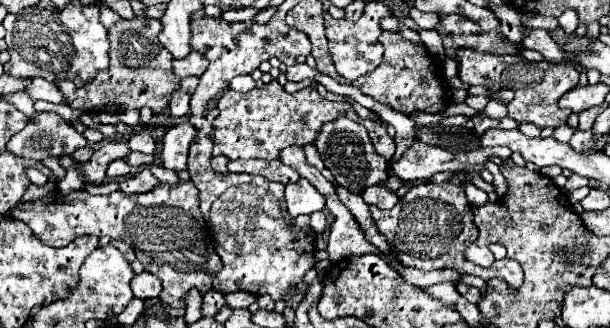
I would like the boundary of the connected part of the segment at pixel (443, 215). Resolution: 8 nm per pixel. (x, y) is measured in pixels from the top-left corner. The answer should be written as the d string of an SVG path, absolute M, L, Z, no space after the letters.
M460 171L454 173L454 177L460 179L460 185L452 181L446 181L442 185L416 185L392 209L370 207L372 219L376 219L376 229L388 239L388 245L392 251L396 251L398 261L408 267L422 271L454 269L482 277L484 281L500 277L508 283L510 289L518 291L522 285L522 269L514 259L504 257L502 261L494 261L490 267L480 267L466 259L466 247L478 239L476 225L472 223L472 205L464 193L466 183L470 183L470 175Z

